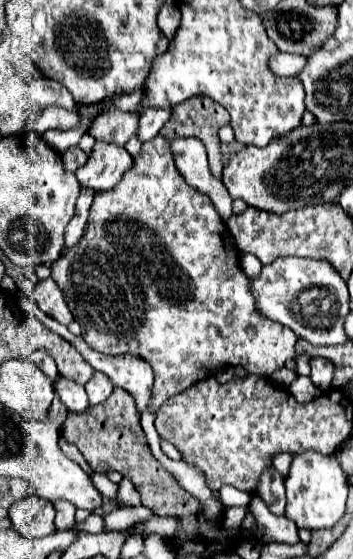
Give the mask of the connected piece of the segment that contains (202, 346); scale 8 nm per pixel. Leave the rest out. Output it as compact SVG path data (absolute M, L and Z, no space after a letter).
M157 136L153 138L151 142L145 142L143 148L141 148L141 154L135 158L133 166L127 170L127 174L123 176L123 182L119 182L119 186L115 186L115 190L109 190L107 194L99 194L99 198L93 200L91 204L91 212L89 212L89 222L87 222L87 228L85 228L85 234L81 236L81 240L67 248L67 252L55 260L51 264L51 278L57 282L57 286L61 288L61 292L65 294L65 300L67 300L67 306L75 318L75 322L79 322L81 326L81 336L83 340L97 352L103 352L103 354L111 354L111 356L119 356L119 354L131 354L131 356L137 356L137 358L143 358L145 362L149 362L149 366L153 368L153 374L155 374L155 384L153 384L153 398L147 406L147 410L141 414L141 428L147 436L147 442L151 446L151 452L153 456L165 464L167 470L171 470L171 474L175 474L177 482L181 486L187 488L189 494L193 494L195 498L199 498L207 510L207 518L211 522L219 520L223 508L217 500L217 494L207 490L207 484L203 482L203 474L199 474L199 470L195 470L193 466L187 466L185 462L175 462L175 460L169 460L161 448L159 448L159 434L155 430L155 414L157 410L163 406L163 402L167 402L167 398L187 390L189 386L193 386L195 382L203 380L203 378L209 378L209 376L215 376L219 370L223 370L225 366L243 366L247 374L257 374L257 376L263 376L263 378L269 378L275 370L283 368L283 364L291 358L295 358L295 334L291 334L291 330L287 330L285 326L279 326L277 322L269 322L267 318L263 318L261 314L255 314L255 300L251 300L251 288L249 288L249 278L243 274L241 266L239 266L239 258L235 256L239 254L239 250L233 246L233 238L231 234L227 232L227 226L223 224L223 220L219 218L219 214L215 214L215 208L211 206L211 200L203 194L199 194L197 190L191 190L191 186L187 186L187 182L183 180L183 176L175 170L175 164L171 164L171 154L167 150L167 140L163 136Z

